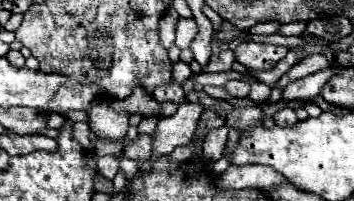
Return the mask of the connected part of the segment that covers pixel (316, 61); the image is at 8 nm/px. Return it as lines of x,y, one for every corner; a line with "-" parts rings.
320,53
308,55
308,57
304,57
302,61
298,61
288,73
284,73
284,75
280,77
280,81
276,83
276,87
284,89
288,83
292,83
292,81
296,81
296,79
300,79
300,77
306,77
306,75
310,75
310,73
316,73
316,71
320,71
320,69
326,69
326,67
330,67
330,65
328,65
328,61
326,61
324,55
320,55

